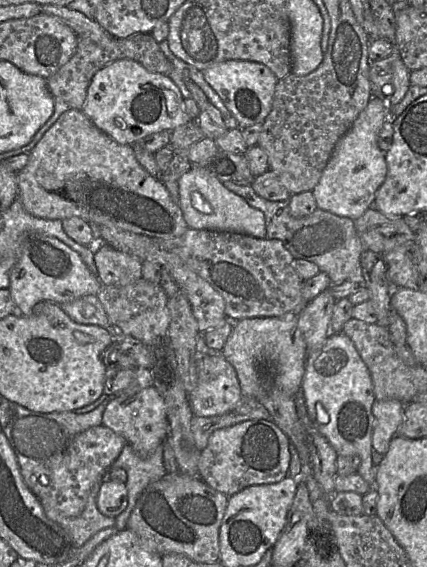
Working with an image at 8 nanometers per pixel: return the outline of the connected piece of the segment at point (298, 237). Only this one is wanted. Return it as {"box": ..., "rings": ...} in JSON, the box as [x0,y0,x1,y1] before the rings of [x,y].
{"box":[222,181,364,284],"rings":[[[231,181],[222,182],[230,191],[241,196],[246,202],[263,212],[266,224],[266,238],[280,240],[295,259],[304,259],[315,263],[325,272],[332,284],[351,281],[364,284],[360,256],[364,248],[355,228],[354,220],[340,217],[317,208],[312,214],[295,218],[291,215],[288,201],[269,201],[253,190],[251,185],[237,185]]]}

